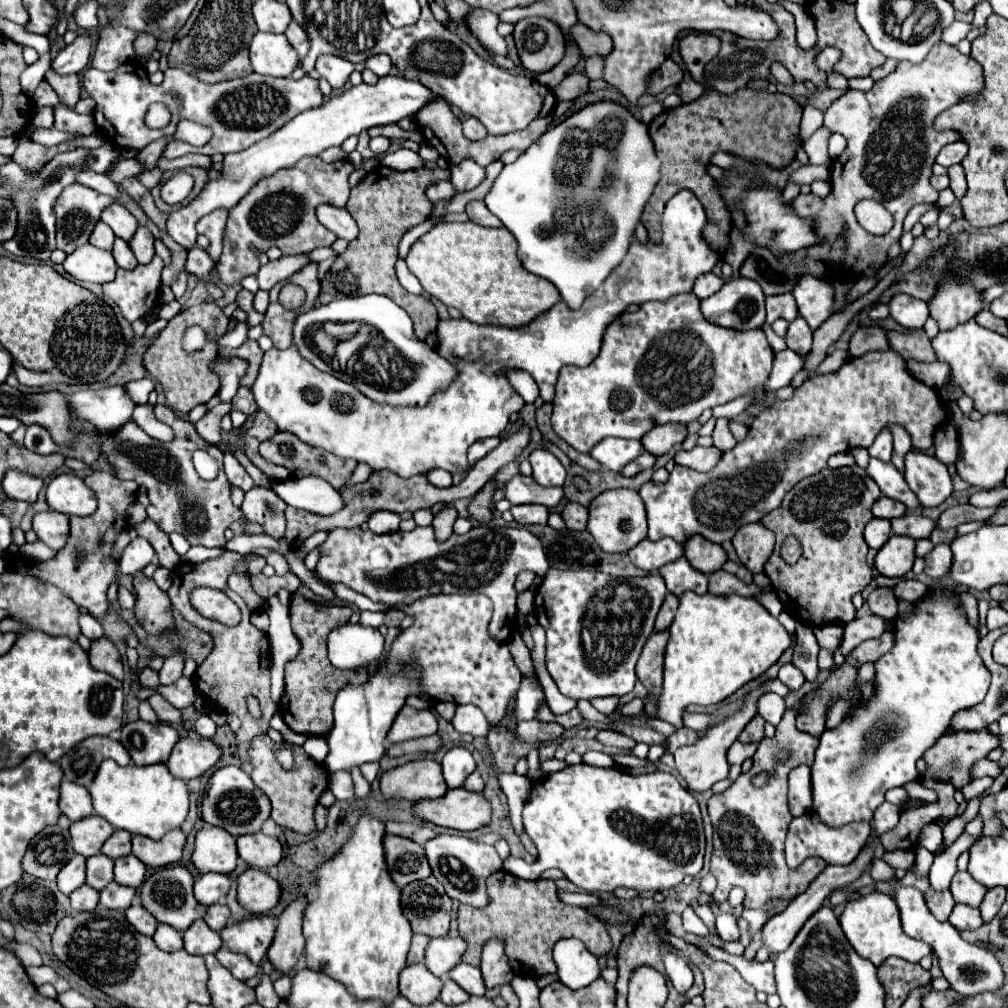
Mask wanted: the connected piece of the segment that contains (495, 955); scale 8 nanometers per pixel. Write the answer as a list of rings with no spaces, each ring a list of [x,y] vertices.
[[[497,939],[487,941],[483,959],[481,959],[481,973],[483,973],[483,981],[485,981],[487,989],[511,983],[513,971],[509,969],[501,941],[497,941]]]

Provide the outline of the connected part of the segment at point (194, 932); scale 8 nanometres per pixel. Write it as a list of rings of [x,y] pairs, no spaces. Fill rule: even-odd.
[[[195,921],[187,931],[183,931],[185,951],[191,955],[209,955],[221,949],[221,937],[217,931],[209,929],[205,921]]]

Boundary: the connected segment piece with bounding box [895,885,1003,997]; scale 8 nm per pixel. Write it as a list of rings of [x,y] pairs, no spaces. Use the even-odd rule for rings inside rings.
[[[897,885],[895,887],[895,901],[897,901],[897,907],[901,911],[903,931],[909,937],[925,941],[933,947],[933,953],[937,955],[941,971],[943,971],[945,979],[949,981],[951,989],[955,989],[963,997],[969,997],[969,995],[981,993],[981,991],[995,991],[1003,985],[1003,969],[1001,969],[999,961],[993,957],[993,953],[989,953],[983,947],[977,947],[977,945],[963,941],[959,937],[959,931],[951,923],[937,921],[933,917],[933,913],[927,909],[925,899],[917,889]]]

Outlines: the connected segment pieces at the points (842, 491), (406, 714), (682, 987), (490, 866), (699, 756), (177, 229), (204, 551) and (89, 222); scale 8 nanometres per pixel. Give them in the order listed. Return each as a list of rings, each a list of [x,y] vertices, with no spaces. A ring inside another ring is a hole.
[[[857,465],[841,469],[827,467],[793,485],[781,505],[761,519],[777,537],[775,549],[765,563],[765,575],[771,579],[783,609],[797,621],[817,627],[835,621],[847,623],[855,617],[851,597],[861,593],[873,577],[865,561],[869,547],[863,539],[863,529],[873,519],[871,505],[879,497],[881,491],[865,469]],[[787,537],[797,537],[803,549],[803,557],[793,565],[785,563],[779,553]]]
[[[405,705],[397,713],[397,717],[387,733],[387,739],[391,743],[399,743],[399,741],[407,741],[407,739],[427,737],[433,733],[437,733],[437,719],[435,719],[433,711],[431,709],[415,709],[415,707]]]
[[[663,959],[665,971],[679,993],[687,993],[693,985],[693,971],[685,963],[685,959]]]
[[[437,835],[437,837],[429,839],[427,843],[423,843],[423,849],[425,849],[427,861],[431,865],[435,879],[445,887],[445,893],[451,899],[457,899],[461,903],[469,903],[473,907],[485,905],[485,901],[487,901],[485,879],[491,873],[495,873],[495,865],[497,865],[497,869],[501,867],[501,861],[499,861],[499,855],[495,853],[495,847],[477,843],[473,839],[459,837],[459,835]]]
[[[779,679],[767,681],[763,687],[757,687],[755,691],[749,693],[745,707],[743,707],[735,717],[727,717],[727,719],[719,721],[719,723],[713,725],[695,745],[681,747],[681,749],[677,749],[677,751],[673,753],[673,755],[675,755],[677,771],[679,771],[679,775],[683,777],[683,781],[687,783],[687,789],[689,789],[691,793],[703,793],[703,791],[711,789],[713,783],[717,783],[717,781],[721,781],[721,779],[725,779],[725,777],[729,775],[729,763],[727,763],[725,753],[727,753],[727,749],[731,747],[731,743],[739,737],[739,733],[743,731],[743,727],[745,727],[745,725],[753,719],[753,715],[757,713],[755,703],[757,703],[757,699],[759,699],[763,693],[777,693],[777,695],[781,695],[781,697],[787,697],[787,695],[791,693],[791,689],[789,689],[787,685],[783,685]]]
[[[385,75],[375,85],[361,83],[357,87],[351,87],[349,91],[343,91],[341,95],[325,101],[317,109],[299,113],[287,125],[283,125],[281,129],[277,129],[267,139],[259,141],[257,145],[251,145],[245,151],[224,155],[221,175],[217,179],[209,181],[203,187],[203,191],[189,205],[169,213],[169,219],[167,219],[169,237],[173,241],[177,241],[179,245],[183,245],[185,249],[193,249],[195,237],[197,237],[195,223],[203,215],[209,215],[215,209],[231,209],[261,179],[271,177],[275,171],[293,167],[301,157],[319,155],[321,151],[325,151],[329,147],[341,145],[347,137],[359,135],[361,131],[367,131],[369,127],[397,123],[399,119],[417,113],[417,109],[421,109],[431,99],[435,99],[435,95],[427,87],[423,87],[419,81],[411,81],[401,75]],[[225,159],[227,159],[227,167],[225,167]]]
[[[192,546],[189,551],[185,553],[183,559],[189,561],[189,563],[199,563],[199,561],[209,559],[209,557],[221,557],[221,553],[225,555],[227,549],[223,549],[223,547],[206,548],[203,546]]]
[[[69,185],[57,199],[57,249],[73,253],[89,241],[89,235],[101,211],[113,203],[111,197],[99,195],[85,185]]]

